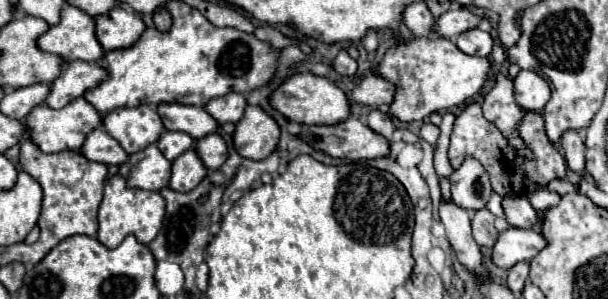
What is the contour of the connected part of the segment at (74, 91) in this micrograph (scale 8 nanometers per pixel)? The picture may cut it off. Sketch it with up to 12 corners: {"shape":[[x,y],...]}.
{"shape":[[66,62],[46,104],[64,108],[108,74],[98,62]]}

